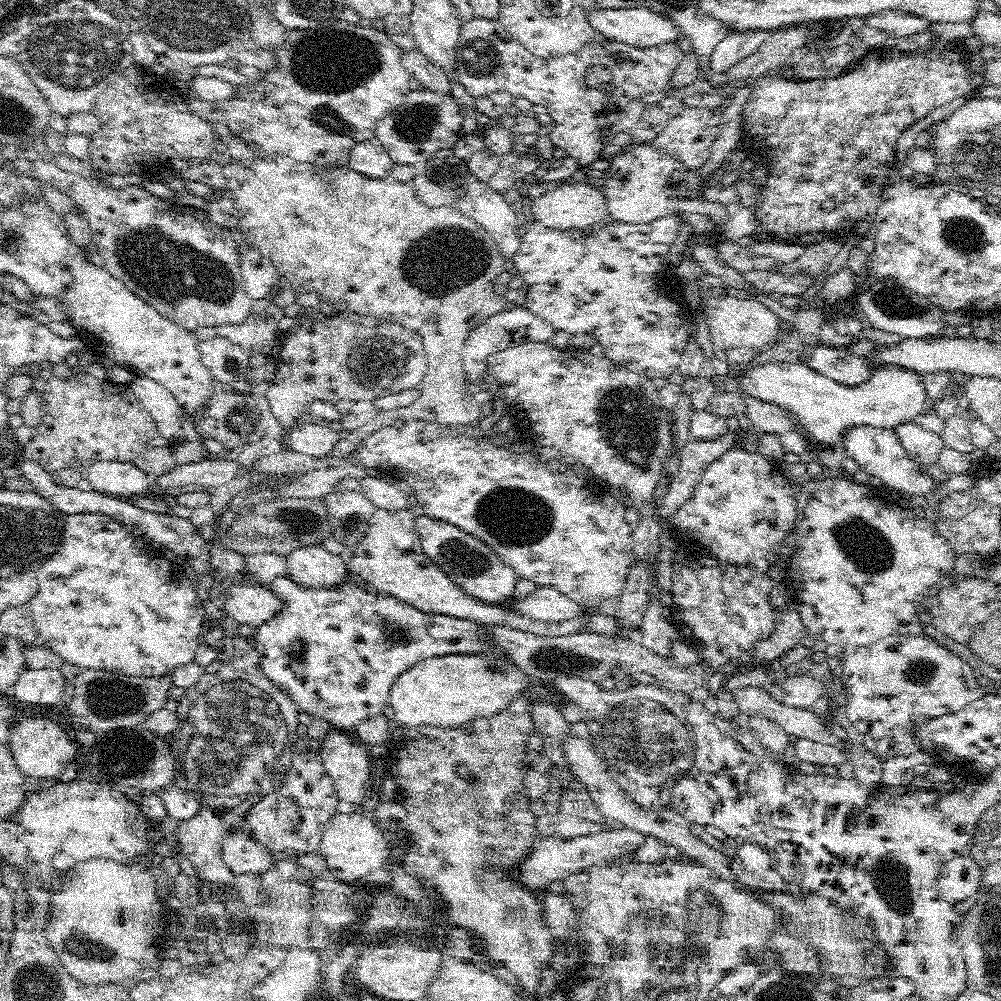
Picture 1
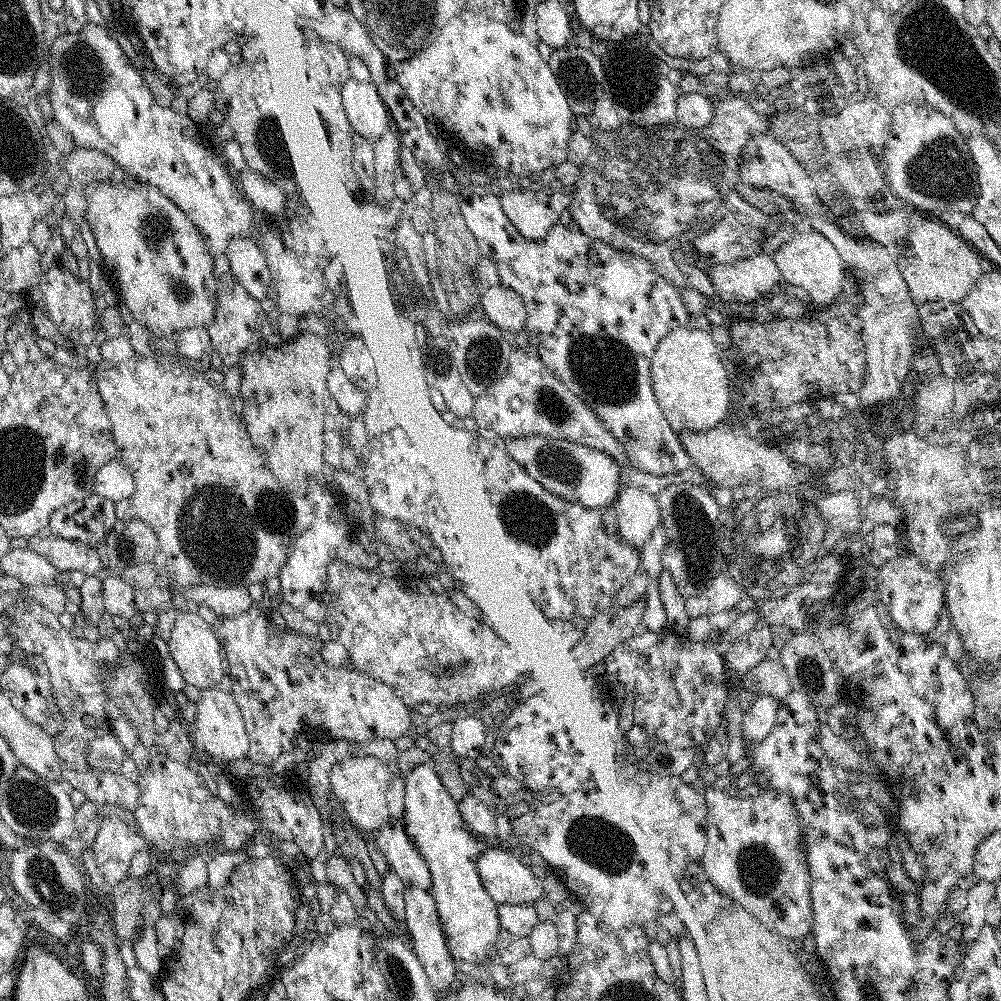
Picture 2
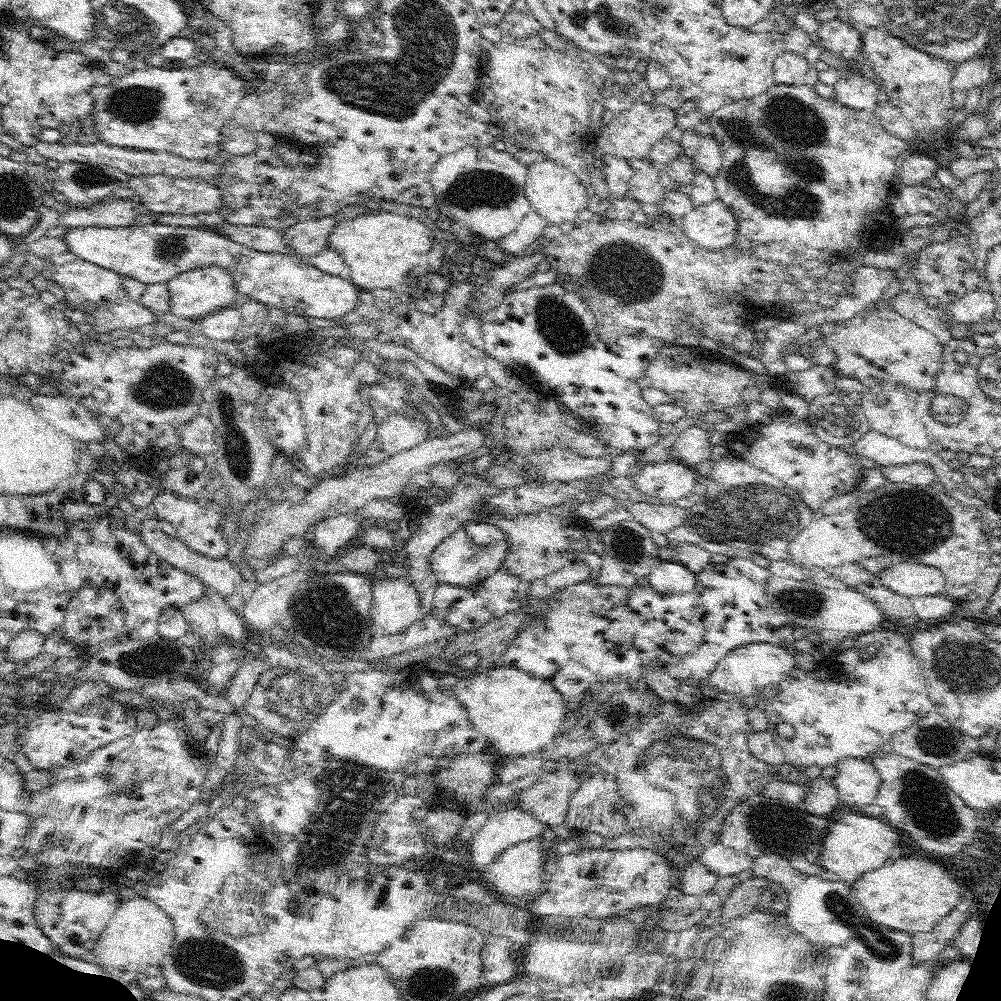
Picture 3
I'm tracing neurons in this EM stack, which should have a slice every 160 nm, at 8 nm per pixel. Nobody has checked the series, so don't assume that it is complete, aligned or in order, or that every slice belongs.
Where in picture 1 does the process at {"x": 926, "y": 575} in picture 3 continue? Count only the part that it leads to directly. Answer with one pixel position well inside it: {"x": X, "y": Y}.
{"x": 117, "y": 478}

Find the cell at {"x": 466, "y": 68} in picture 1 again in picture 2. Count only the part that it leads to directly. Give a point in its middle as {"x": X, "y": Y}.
{"x": 77, "y": 691}

